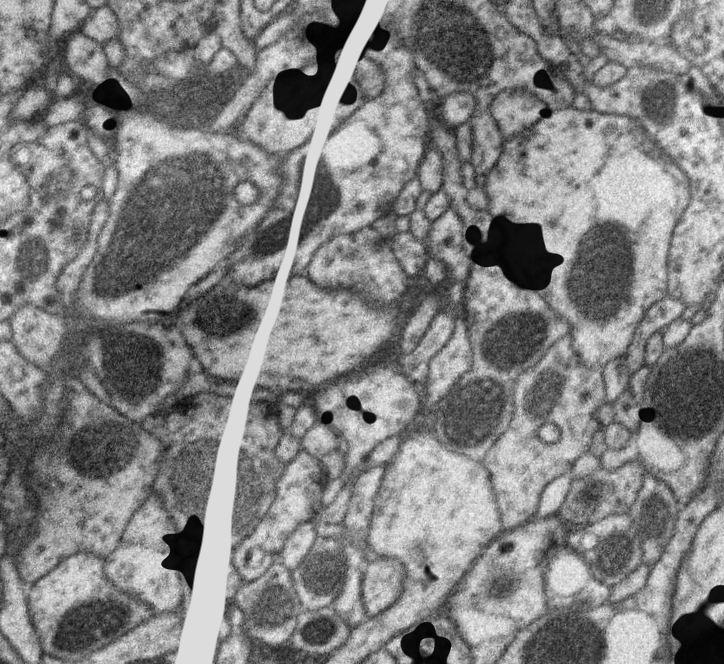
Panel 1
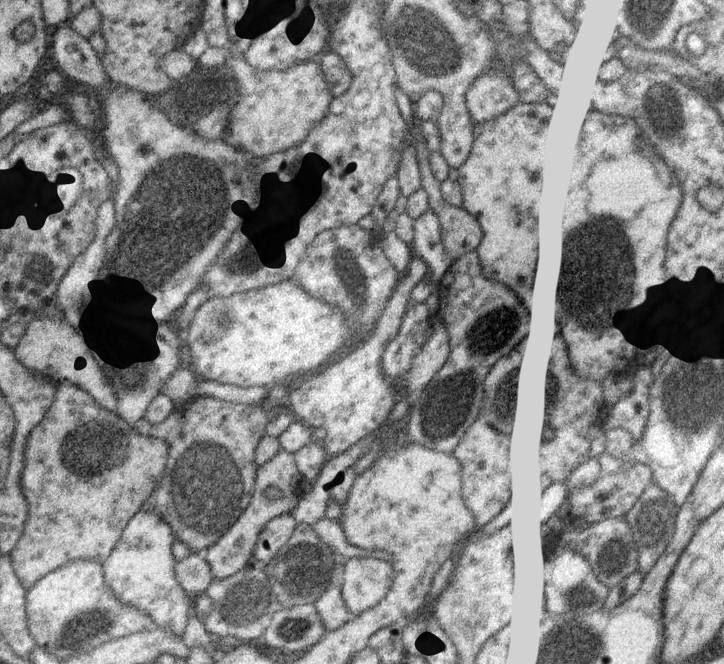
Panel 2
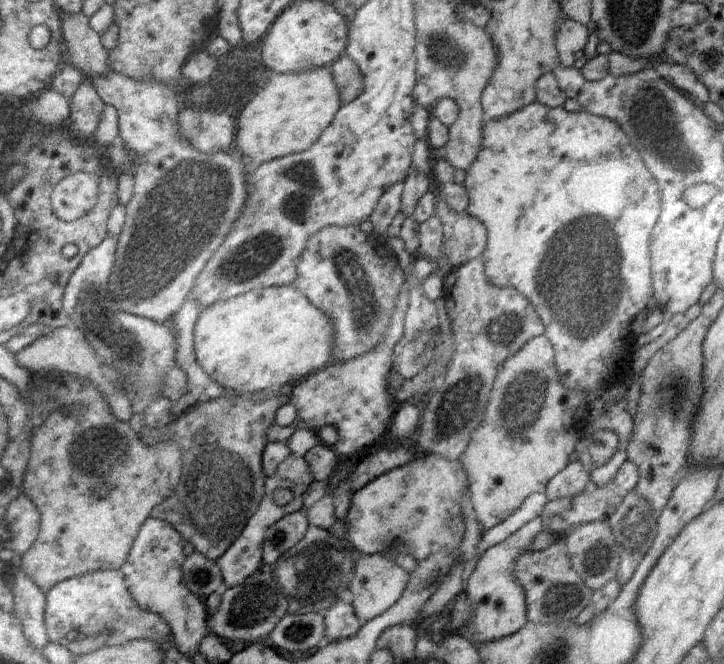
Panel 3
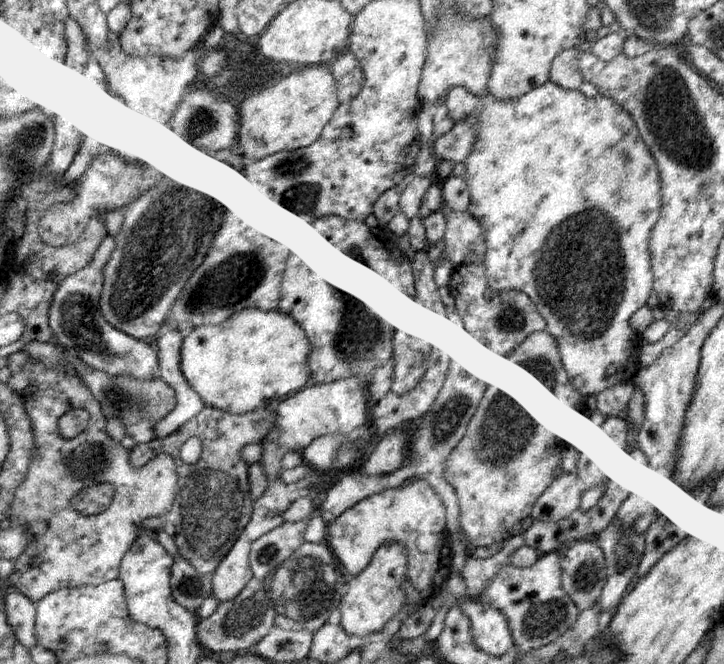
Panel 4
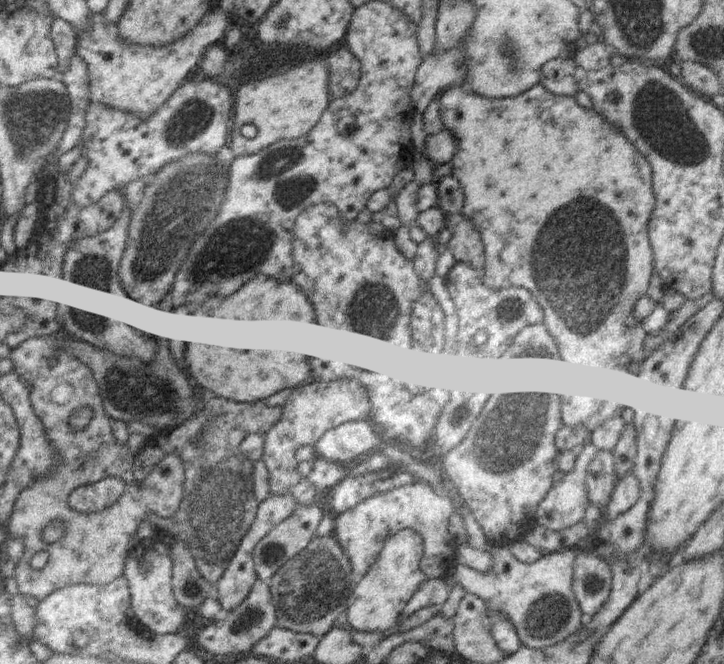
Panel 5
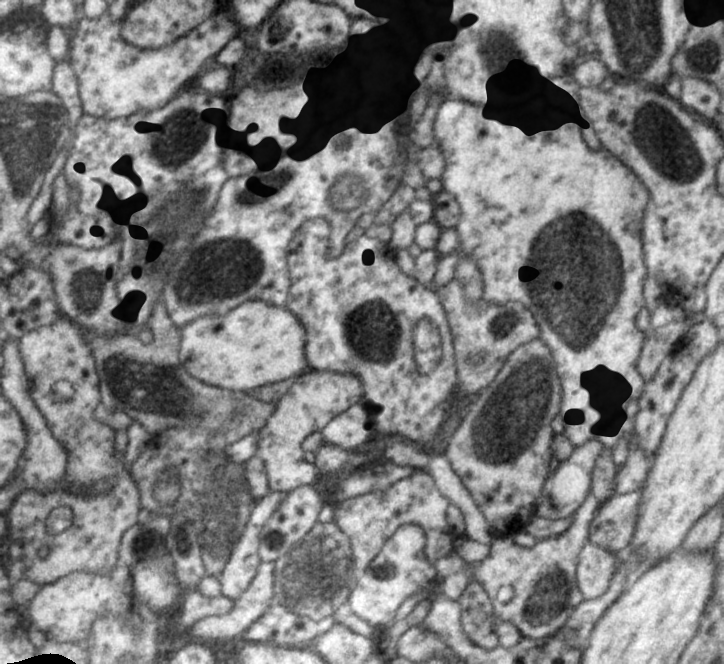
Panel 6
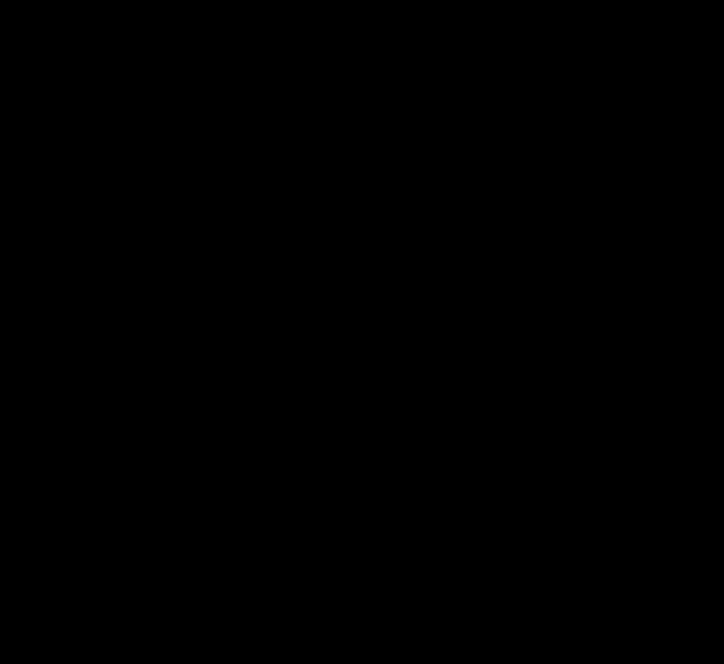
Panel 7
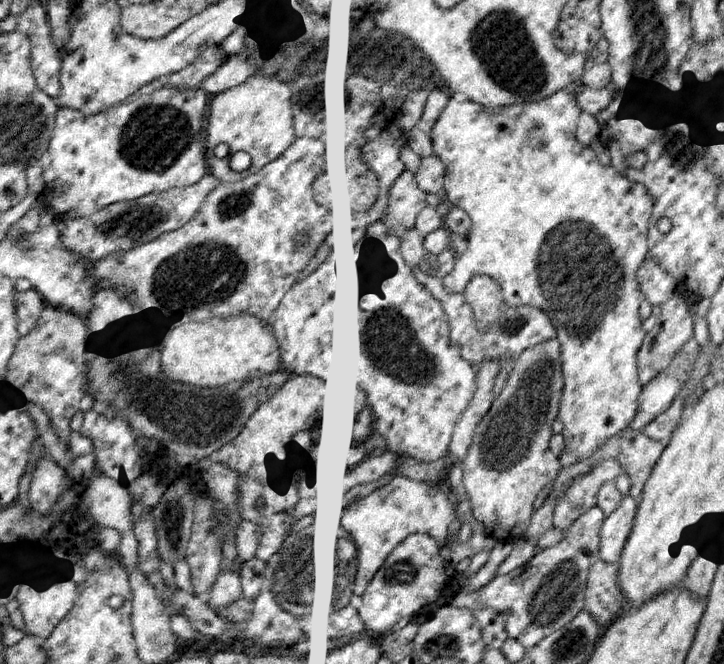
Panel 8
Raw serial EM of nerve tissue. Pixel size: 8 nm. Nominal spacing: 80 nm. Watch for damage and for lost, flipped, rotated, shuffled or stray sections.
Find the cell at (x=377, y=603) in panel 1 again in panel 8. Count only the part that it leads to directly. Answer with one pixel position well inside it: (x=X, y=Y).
(x=414, y=579)

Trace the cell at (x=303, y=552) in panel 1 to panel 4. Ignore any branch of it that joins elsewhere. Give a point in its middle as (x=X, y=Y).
(x=266, y=553)

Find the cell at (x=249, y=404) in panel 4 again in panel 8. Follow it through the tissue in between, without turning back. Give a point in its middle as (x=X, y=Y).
(x=218, y=352)

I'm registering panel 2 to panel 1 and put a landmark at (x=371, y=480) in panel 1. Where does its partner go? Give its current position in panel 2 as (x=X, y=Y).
(x=349, y=475)

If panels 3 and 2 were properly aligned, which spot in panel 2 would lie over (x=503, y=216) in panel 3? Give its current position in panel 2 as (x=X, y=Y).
(x=494, y=215)

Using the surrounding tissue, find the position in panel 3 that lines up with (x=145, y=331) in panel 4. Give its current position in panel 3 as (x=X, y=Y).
(x=157, y=312)

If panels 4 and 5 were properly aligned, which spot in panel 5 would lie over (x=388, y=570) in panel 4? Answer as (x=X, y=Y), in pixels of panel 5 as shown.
(x=398, y=562)

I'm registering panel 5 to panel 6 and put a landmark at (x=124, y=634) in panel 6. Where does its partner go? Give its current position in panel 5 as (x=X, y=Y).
(x=122, y=646)

